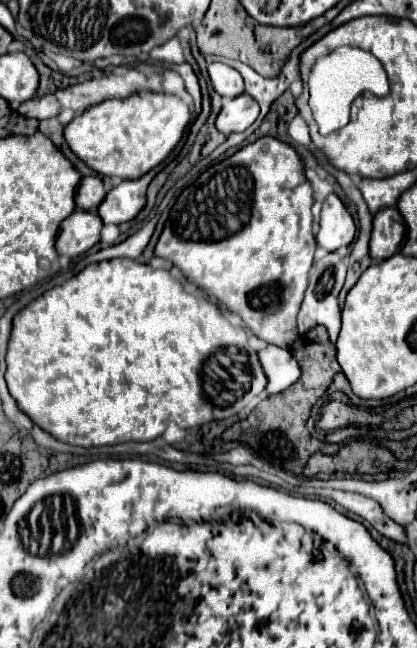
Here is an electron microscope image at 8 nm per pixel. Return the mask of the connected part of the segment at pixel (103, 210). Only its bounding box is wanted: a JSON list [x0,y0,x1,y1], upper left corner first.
[99,169,159,225]

